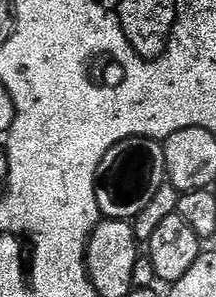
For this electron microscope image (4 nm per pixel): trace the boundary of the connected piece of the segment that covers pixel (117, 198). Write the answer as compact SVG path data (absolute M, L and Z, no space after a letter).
M133 139L119 141L107 149L107 157L99 161L95 197L99 201L102 216L107 219L134 221L155 198L155 193L167 181L165 173L165 148L156 139Z

